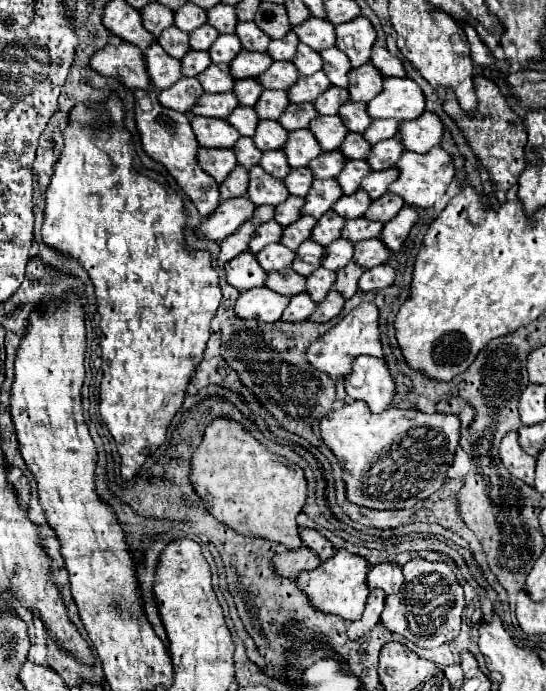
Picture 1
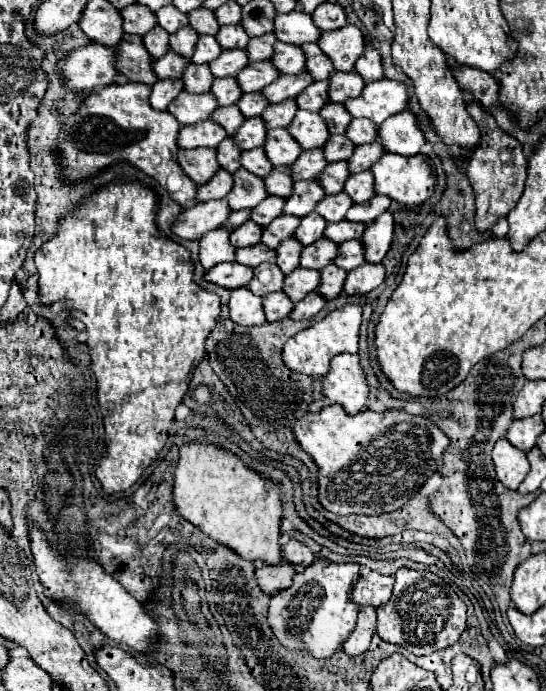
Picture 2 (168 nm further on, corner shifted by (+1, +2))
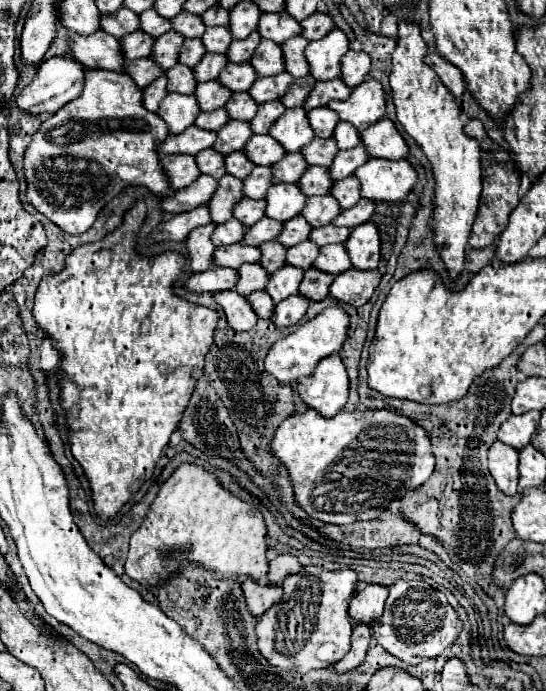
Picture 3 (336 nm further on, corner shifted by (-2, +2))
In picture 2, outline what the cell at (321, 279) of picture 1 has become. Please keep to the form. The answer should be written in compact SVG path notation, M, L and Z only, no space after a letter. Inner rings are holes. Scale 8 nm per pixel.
M302 266L294 268L292 274L284 278L284 288L286 296L292 302L300 302L308 292L314 292L318 288L318 270L306 270Z

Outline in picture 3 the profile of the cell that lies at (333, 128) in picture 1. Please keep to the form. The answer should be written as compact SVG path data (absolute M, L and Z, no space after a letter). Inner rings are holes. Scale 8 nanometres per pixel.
M289 108L271 126L269 134L275 140L279 140L287 152L299 152L305 144L309 144L315 138L315 132L313 132L307 112L303 108Z

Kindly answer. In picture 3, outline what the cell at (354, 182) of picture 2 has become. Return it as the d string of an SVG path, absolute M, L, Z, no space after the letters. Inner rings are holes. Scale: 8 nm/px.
M355 176L337 180L331 188L331 194L339 200L341 208L351 208L361 200L361 182L355 180Z

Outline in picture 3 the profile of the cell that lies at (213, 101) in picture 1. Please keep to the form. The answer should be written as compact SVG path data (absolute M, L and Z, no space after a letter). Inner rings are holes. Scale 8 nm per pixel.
M167 94L161 102L157 114L167 122L171 134L179 134L185 128L193 126L193 120L199 116L201 108L197 108L197 98L185 94Z

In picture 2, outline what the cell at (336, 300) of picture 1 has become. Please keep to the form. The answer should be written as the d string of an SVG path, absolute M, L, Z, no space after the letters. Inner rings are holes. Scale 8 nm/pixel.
M310 292L310 294L304 296L304 300L294 304L290 318L294 318L294 320L314 318L324 308L324 304L326 304L326 300L322 300L322 296L318 296L318 292Z

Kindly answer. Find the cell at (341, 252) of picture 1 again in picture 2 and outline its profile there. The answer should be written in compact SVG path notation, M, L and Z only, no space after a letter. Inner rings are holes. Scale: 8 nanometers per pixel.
M320 238L320 240L316 240L314 244L302 248L300 266L302 266L302 268L318 270L318 268L328 266L328 264L334 260L336 254L338 254L338 244L326 240L326 238Z

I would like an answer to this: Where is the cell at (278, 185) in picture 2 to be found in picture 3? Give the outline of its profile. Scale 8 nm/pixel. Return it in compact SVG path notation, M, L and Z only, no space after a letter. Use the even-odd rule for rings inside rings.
M257 166L247 178L245 178L245 188L243 194L247 198L259 200L265 198L265 192L271 188L273 184L273 168L269 166Z

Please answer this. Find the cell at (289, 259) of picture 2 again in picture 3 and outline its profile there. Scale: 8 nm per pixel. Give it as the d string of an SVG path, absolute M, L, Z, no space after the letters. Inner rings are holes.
M271 240L271 242L267 242L267 244L261 244L259 250L261 250L261 254L263 254L261 266L263 266L267 272L273 274L273 272L277 272L277 270L281 270L281 268L285 266L285 252L287 252L287 248L285 248L281 242Z

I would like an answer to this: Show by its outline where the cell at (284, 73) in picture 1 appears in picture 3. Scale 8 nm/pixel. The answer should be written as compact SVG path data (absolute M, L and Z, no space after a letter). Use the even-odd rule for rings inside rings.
M231 62L223 68L223 72L219 74L217 80L233 92L245 92L253 86L253 80L257 80L257 78L259 76L249 62L243 62L243 64L233 64Z

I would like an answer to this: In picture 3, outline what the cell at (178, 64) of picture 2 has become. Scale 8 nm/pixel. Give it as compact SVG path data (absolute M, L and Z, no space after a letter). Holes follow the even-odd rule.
M141 58L141 60L127 60L125 72L135 80L137 86L145 88L149 80L157 80L157 76L163 76L161 68L157 68L157 62L153 58Z

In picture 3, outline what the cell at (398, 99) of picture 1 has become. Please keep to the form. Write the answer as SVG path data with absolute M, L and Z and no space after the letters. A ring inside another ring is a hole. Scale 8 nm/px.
M369 78L361 82L347 100L343 102L331 100L329 108L337 110L339 118L345 122L351 122L357 130L365 130L367 126L385 118L385 112L387 112L385 90L381 82Z

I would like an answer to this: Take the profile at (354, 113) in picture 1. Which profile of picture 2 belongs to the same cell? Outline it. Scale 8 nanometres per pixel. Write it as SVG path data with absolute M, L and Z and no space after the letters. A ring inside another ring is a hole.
M328 102L326 106L322 106L322 110L318 114L326 122L326 128L330 134L344 134L346 124L350 124L350 120L352 120L352 116L346 112L346 108L342 108L342 104L334 104L334 102Z

